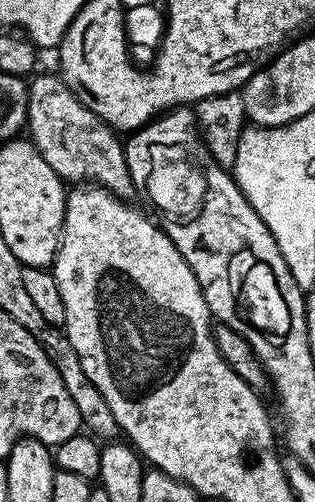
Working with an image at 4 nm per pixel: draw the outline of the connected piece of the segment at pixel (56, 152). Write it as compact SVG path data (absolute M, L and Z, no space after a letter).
M37 73L28 82L28 120L26 123L30 141L36 151L54 168L59 178L68 184L92 184L103 186L115 198L132 200L138 194L130 176L128 161L124 155L124 142L117 131L105 124L101 118L64 83L59 73Z

